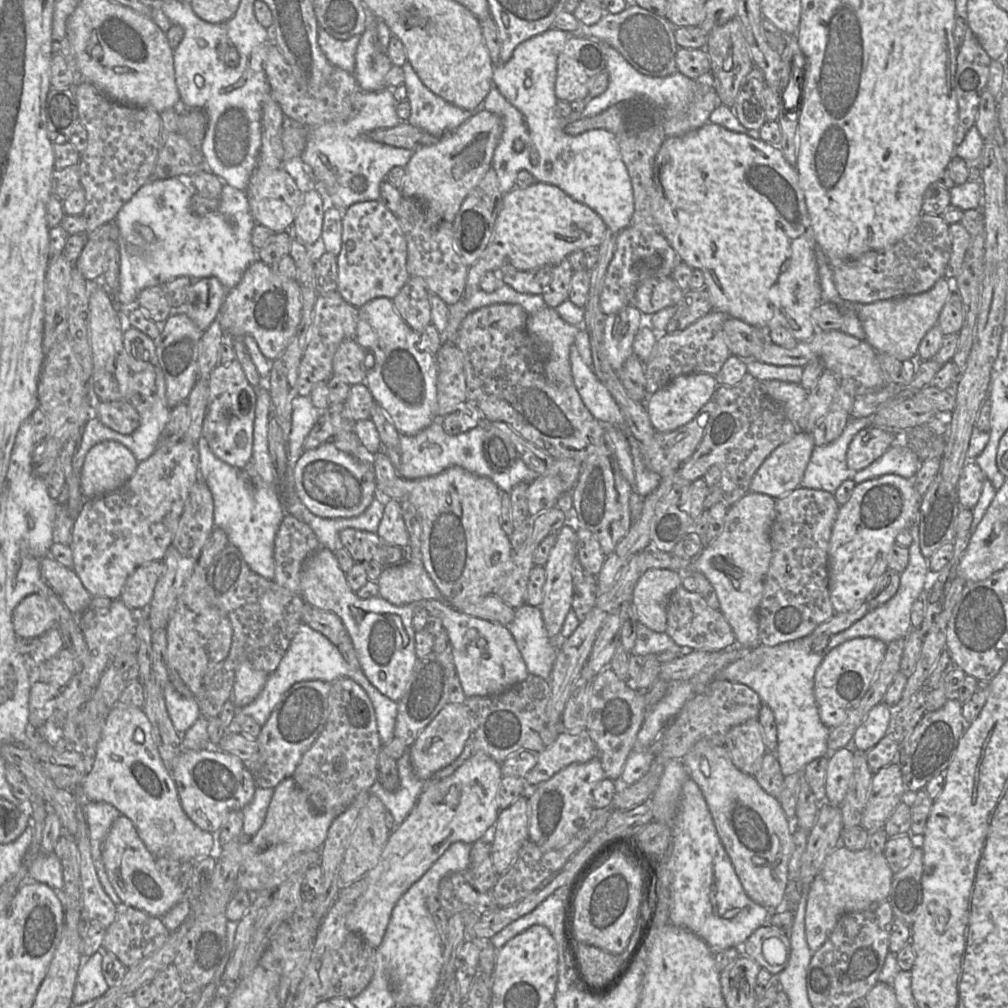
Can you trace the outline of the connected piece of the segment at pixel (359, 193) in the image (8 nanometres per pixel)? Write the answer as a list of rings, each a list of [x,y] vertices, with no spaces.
[[[384,87],[372,92],[359,89],[353,95],[354,111],[347,120],[308,127],[307,145],[300,159],[316,181],[324,206],[329,204],[343,212],[355,203],[379,200],[380,186],[389,171],[408,164],[414,150],[379,143],[368,137],[376,129],[392,128],[401,122],[391,89]]]

